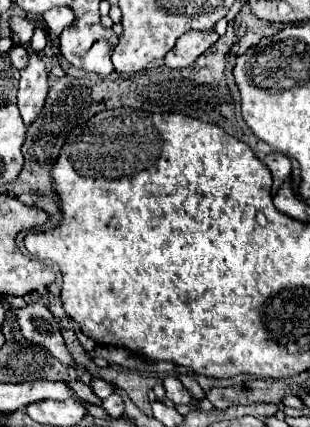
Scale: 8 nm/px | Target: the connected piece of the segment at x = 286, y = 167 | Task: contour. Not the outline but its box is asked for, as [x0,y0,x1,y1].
[266,153,290,195]

